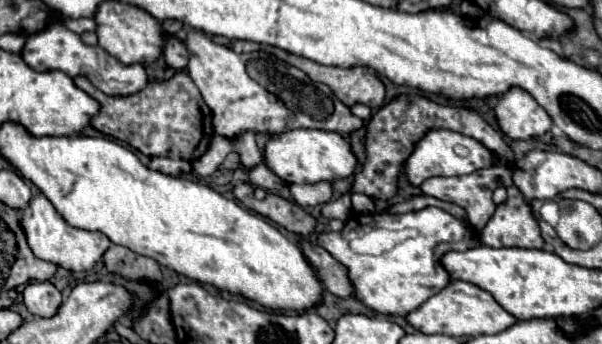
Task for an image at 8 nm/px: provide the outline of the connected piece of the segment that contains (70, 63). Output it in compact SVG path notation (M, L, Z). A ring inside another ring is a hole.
M61 21L51 23L45 31L39 31L39 35L29 35L21 51L21 57L35 71L55 71L57 69L57 71L67 73L69 77L83 75L105 95L133 95L135 91L141 91L147 85L147 73L141 65L121 67L113 55L103 51L99 45L95 47L85 45L81 37L69 31Z

